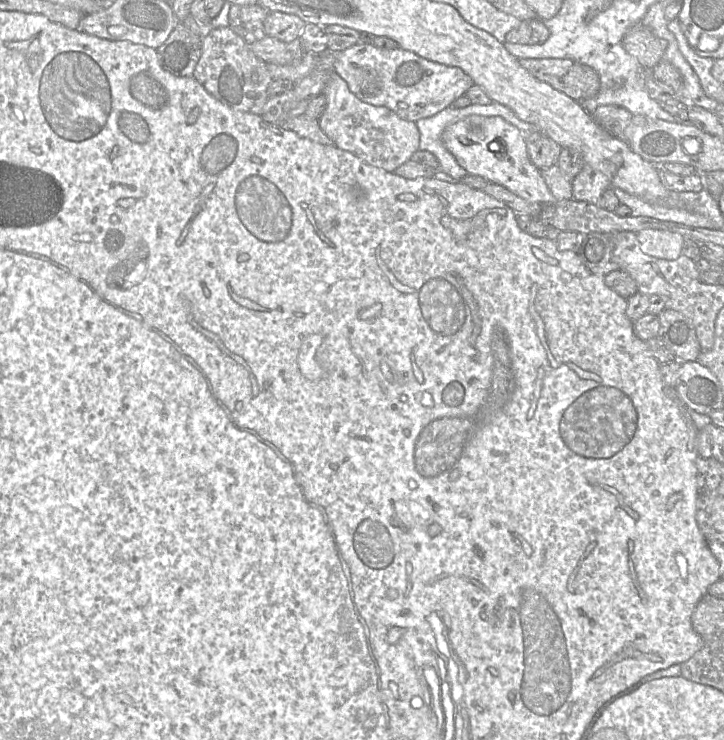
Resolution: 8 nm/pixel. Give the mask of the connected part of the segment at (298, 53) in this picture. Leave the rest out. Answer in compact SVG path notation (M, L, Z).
M265 36L263 39L250 44L250 49L259 59L276 65L288 65L300 61L306 53L299 40L283 42L273 37Z

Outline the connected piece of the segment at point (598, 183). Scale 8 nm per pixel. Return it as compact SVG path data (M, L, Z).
M585 164L572 180L572 197L578 201L597 204L602 193L609 187L610 182L603 173Z

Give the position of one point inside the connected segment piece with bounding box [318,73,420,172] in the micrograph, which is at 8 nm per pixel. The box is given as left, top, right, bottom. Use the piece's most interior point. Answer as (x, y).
(375, 134)

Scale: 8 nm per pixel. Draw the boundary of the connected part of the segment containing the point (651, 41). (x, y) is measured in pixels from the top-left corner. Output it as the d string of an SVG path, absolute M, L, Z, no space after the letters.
M638 22L627 30L622 39L622 45L646 71L651 72L663 59L667 41L657 37L642 22Z

